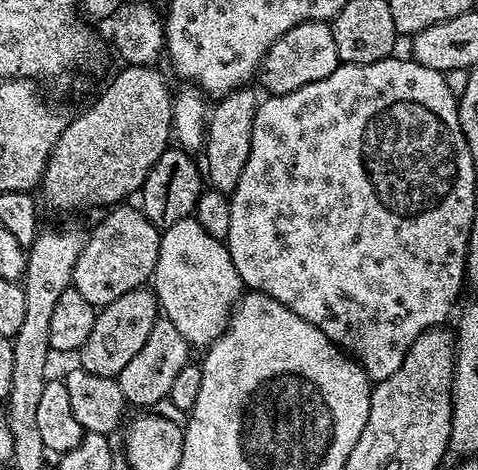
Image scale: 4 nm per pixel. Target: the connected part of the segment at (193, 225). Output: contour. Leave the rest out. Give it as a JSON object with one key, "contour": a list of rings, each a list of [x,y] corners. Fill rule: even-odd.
{"contour":[[[194,215],[162,229],[153,291],[162,315],[181,330],[181,338],[185,338],[188,345],[209,346],[224,332],[231,318],[231,309],[238,304],[244,288],[226,243],[213,238]]]}

